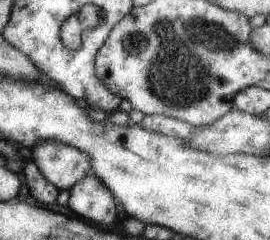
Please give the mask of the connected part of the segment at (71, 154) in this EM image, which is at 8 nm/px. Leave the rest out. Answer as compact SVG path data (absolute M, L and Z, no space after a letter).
M42 141L34 147L34 159L44 178L59 191L70 191L84 175L92 175L92 165L84 151L58 141Z

